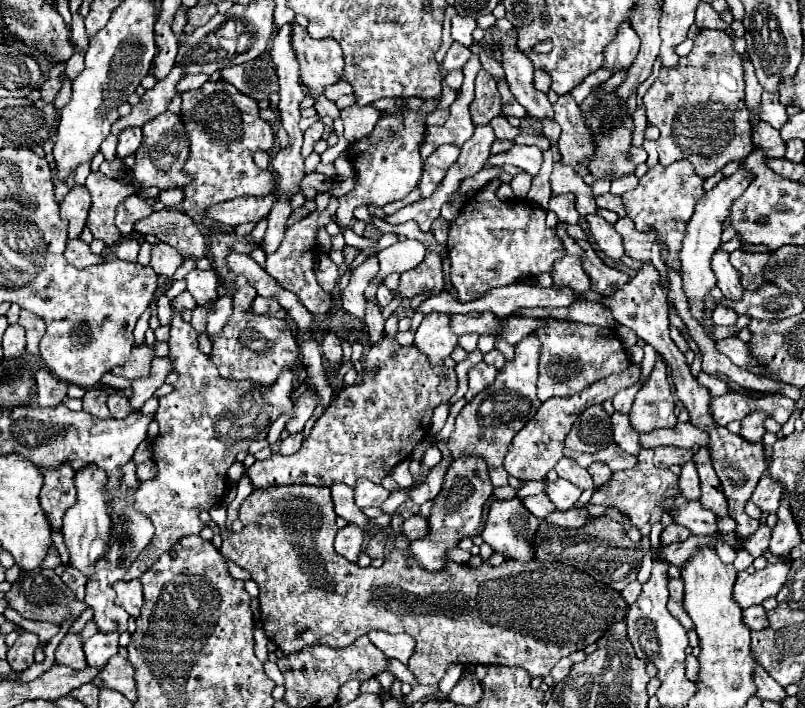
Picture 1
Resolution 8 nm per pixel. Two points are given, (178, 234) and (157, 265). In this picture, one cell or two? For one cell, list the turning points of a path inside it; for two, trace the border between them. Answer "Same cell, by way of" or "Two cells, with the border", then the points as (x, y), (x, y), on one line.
Two cells, with the border (160, 242), (165, 242), (176, 248), (185, 260), (170, 278)

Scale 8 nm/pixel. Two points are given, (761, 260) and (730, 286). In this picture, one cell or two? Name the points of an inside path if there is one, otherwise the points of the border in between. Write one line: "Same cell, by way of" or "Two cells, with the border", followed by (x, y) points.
Two cells, with the border (729, 253), (730, 262), (732, 263), (732, 266), (738, 271), (738, 274), (740, 275), (740, 284), (744, 287), (745, 291)

